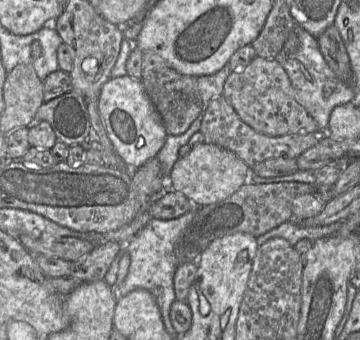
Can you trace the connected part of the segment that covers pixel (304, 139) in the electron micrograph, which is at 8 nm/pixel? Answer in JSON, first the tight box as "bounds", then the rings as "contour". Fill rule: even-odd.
{"bounds":[200,95,321,168],"contour":[[[223,95],[211,99],[202,120],[200,132],[204,136],[204,142],[218,145],[235,153],[250,168],[271,158],[297,158],[317,144],[321,137],[319,133],[297,133],[275,137],[259,133],[240,119]]]}

